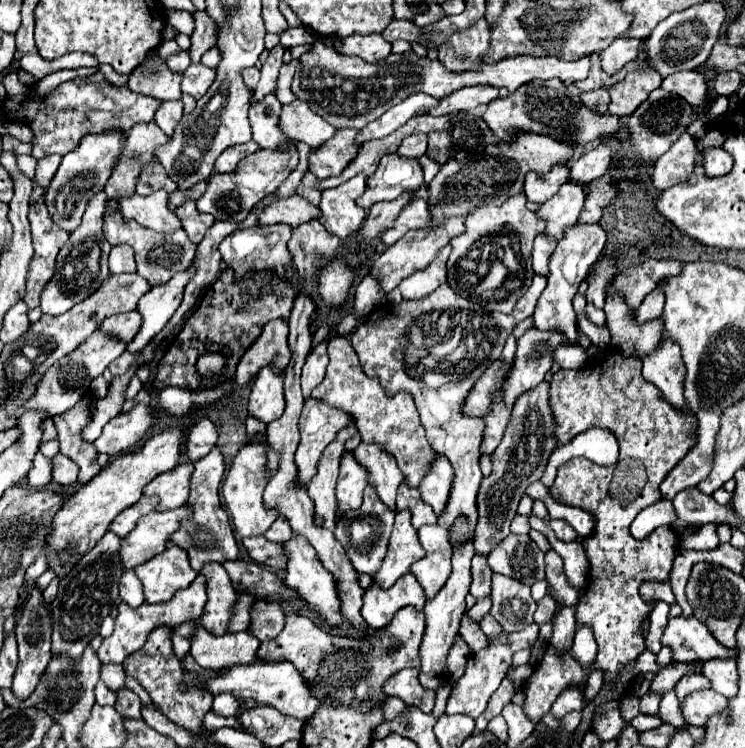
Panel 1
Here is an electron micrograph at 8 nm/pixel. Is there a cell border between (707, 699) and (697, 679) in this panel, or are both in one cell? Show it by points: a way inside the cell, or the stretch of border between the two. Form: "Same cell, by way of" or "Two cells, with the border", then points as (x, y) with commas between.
Two cells, with the border (682, 706), (685, 702), (685, 699), (691, 693), (702, 691), (705, 689), (711, 689)

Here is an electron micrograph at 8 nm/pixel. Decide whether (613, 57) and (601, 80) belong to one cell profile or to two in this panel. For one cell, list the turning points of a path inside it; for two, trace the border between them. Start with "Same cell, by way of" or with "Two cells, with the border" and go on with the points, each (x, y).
Two cells, with the border (601, 53), (601, 65), (602, 68), (605, 70), (605, 73), (608, 74), (615, 74), (616, 72), (619, 72), (628, 62), (634, 62)

